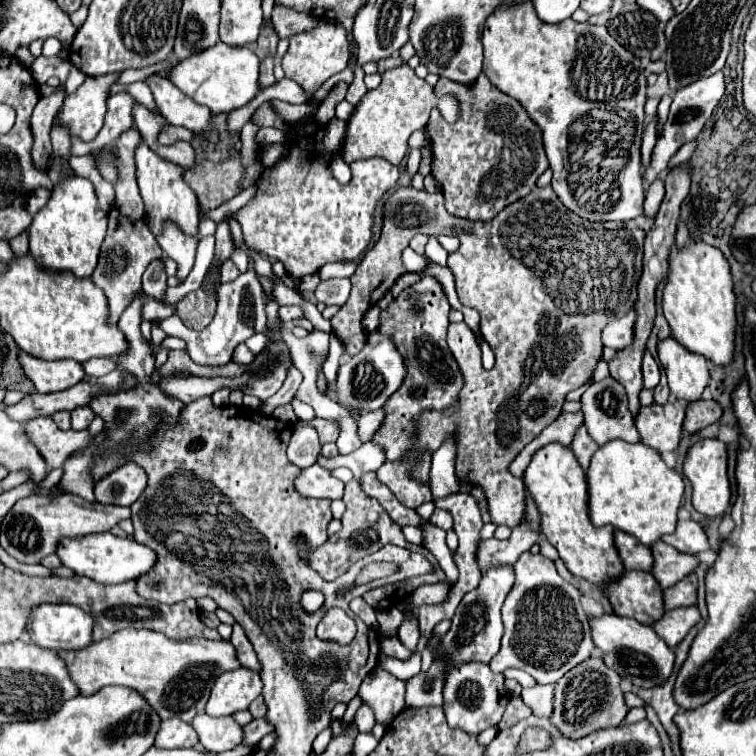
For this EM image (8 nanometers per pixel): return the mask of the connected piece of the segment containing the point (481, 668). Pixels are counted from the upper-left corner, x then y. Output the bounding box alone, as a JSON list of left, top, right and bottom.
[444,662,510,736]

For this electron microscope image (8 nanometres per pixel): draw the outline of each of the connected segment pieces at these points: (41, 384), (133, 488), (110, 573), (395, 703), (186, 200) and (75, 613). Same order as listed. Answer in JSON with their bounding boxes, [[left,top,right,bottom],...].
[[18,348,84,394],[94,462,146,506],[56,532,156,584],[358,668,404,726],[136,140,200,236],[26,604,94,650]]

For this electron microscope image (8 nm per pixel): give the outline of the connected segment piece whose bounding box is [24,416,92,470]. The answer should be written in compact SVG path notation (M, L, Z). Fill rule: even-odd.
M38 416L38 420L28 420L24 424L26 436L30 436L30 442L36 444L38 452L42 452L42 458L46 460L48 468L60 468L66 458L70 458L74 452L84 450L92 436L82 430L60 430L56 428L54 420L48 416Z

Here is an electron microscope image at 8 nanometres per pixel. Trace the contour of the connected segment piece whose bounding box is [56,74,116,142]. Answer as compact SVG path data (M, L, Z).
M116 74L88 76L84 84L66 96L56 120L68 128L72 138L90 142L104 124L108 88L116 82Z

